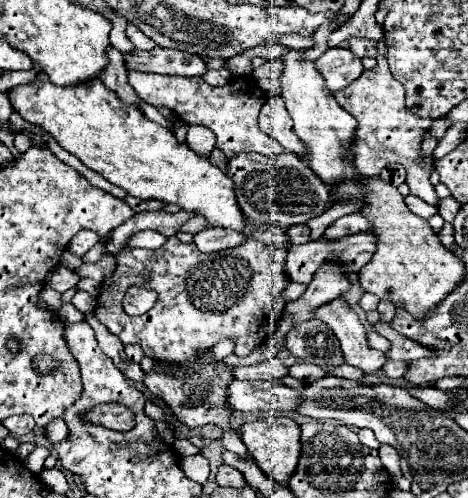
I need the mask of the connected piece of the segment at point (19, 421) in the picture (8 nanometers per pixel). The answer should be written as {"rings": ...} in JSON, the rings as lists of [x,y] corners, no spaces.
{"rings":[[[22,414],[22,416],[10,416],[6,420],[2,420],[2,424],[12,432],[12,434],[26,434],[30,430],[34,430],[36,422],[32,420],[32,416]]]}

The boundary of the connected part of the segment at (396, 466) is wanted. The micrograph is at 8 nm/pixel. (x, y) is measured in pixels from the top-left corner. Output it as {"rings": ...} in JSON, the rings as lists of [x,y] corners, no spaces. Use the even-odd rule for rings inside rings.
{"rings":[[[380,444],[378,454],[380,454],[380,460],[382,460],[384,468],[394,476],[394,482],[398,482],[402,472],[400,472],[400,456],[398,456],[396,448],[388,446],[388,444]]]}

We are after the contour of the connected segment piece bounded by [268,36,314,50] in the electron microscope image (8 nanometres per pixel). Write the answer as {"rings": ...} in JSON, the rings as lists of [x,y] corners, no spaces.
{"rings":[[[286,36],[284,40],[268,40],[268,44],[284,44],[284,46],[290,46],[290,48],[296,48],[296,50],[304,50],[304,48],[310,48],[314,44],[312,38],[300,38],[300,36]]]}

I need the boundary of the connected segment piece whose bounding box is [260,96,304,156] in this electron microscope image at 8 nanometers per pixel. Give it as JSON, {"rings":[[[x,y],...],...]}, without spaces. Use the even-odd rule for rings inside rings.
{"rings":[[[272,96],[266,100],[260,112],[260,128],[272,138],[276,138],[286,150],[296,152],[298,156],[304,154],[304,146],[292,130],[292,118],[288,116],[282,96]]]}

